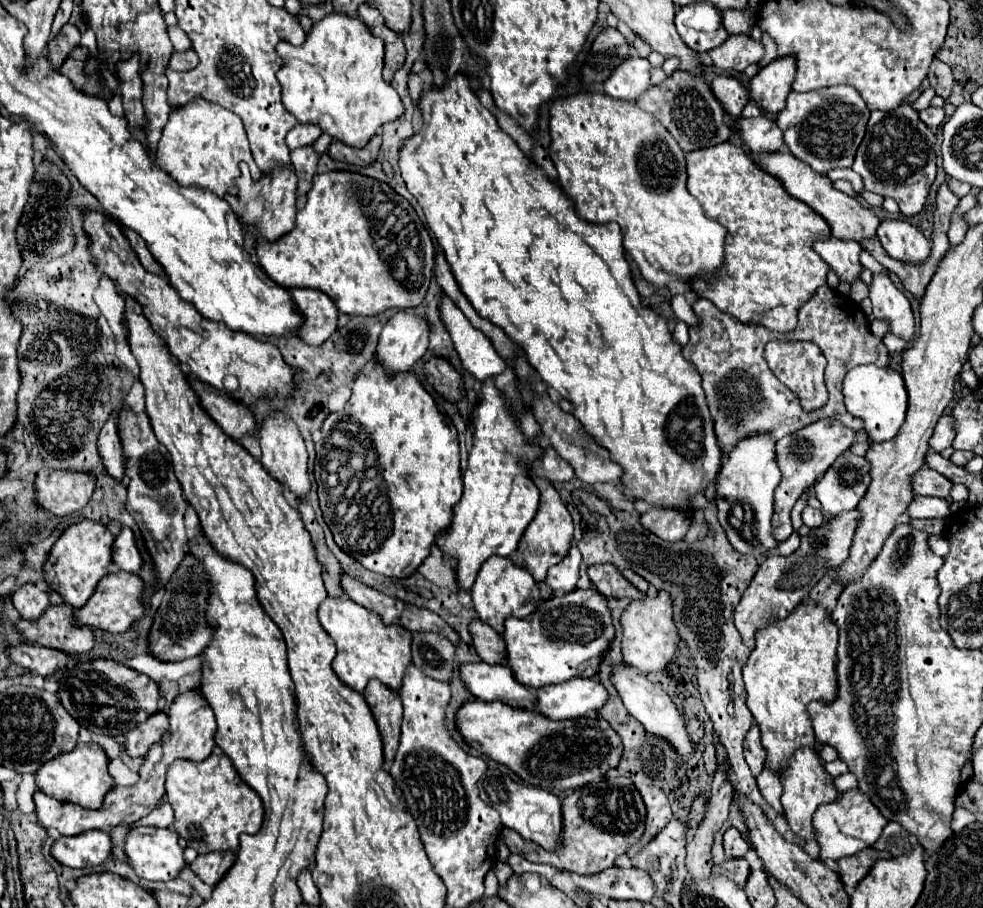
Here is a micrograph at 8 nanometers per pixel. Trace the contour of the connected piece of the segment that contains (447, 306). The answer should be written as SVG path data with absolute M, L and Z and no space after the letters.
M442 295L442 301L440 301L440 311L442 311L442 321L444 321L444 327L448 329L448 333L452 335L452 341L454 341L454 347L456 347L456 351L458 351L458 355L460 355L460 359L462 359L462 365L464 365L464 369L468 369L478 381L484 381L484 379L488 379L488 377L492 377L494 381L496 381L496 387L498 389L502 389L510 399L518 399L518 387L516 387L516 381L514 381L514 375L512 375L512 371L508 371L506 369L506 365L504 365L504 361L502 361L502 357L494 351L494 347L492 347L492 343L490 343L490 339L484 335L484 333L480 333L478 329L474 329L470 323L468 323L468 319L462 315L462 311L446 297L446 295Z

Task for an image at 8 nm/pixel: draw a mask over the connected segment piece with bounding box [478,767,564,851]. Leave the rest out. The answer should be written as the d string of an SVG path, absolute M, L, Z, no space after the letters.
M490 767L486 771L478 787L480 787L480 797L500 813L504 827L518 831L522 837L536 841L548 851L556 851L556 843L560 843L560 835L564 831L564 817L560 807L562 801L554 793L544 791L540 787L516 783L510 775L502 773L496 767Z

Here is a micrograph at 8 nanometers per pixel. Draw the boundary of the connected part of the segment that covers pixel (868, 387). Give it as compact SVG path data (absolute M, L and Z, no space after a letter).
M876 365L854 367L844 377L842 393L844 393L844 403L848 413L864 419L864 429L876 443L892 439L906 419L908 391L902 375L892 367L876 367Z

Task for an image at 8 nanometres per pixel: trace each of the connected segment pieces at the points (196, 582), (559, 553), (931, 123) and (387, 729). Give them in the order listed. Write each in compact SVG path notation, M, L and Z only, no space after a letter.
M186 553L184 561L164 589L164 599L154 613L154 623L150 629L150 653L160 661L182 661L200 655L212 639L212 627L206 619L210 597L208 573L192 553Z
M536 473L532 477L540 489L540 509L520 541L520 547L516 551L516 561L518 561L518 565L522 565L526 571L532 573L536 583L540 583L546 579L548 567L560 563L560 559L564 559L564 555L568 555L568 551L572 547L572 539L574 539L574 525L572 525L572 517L570 517L566 505L562 503L558 491L554 489L554 485Z
M928 107L928 109L920 111L918 115L920 115L920 119L922 119L928 127L932 127L932 129L940 127L940 125L942 125L942 121L944 121L944 117L946 117L944 109L938 109L938 107Z
M372 679L364 689L364 699L370 705L370 711L376 719L378 731L384 743L384 761L392 763L398 741L400 741L400 725L402 725L402 703L396 691L388 689L384 683Z

